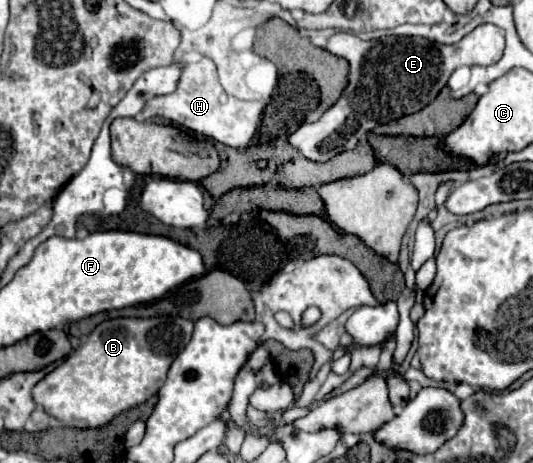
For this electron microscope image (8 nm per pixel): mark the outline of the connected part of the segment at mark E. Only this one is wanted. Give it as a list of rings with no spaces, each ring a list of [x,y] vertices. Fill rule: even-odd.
[[[481,24],[455,44],[439,44],[417,36],[385,36],[379,40],[361,40],[355,34],[339,32],[325,46],[331,54],[349,60],[349,84],[341,98],[315,124],[299,126],[289,142],[303,156],[327,162],[333,156],[355,148],[361,134],[379,124],[387,124],[407,114],[415,114],[435,100],[447,84],[451,72],[459,66],[491,66],[501,60],[505,40],[503,32],[493,24]]]

